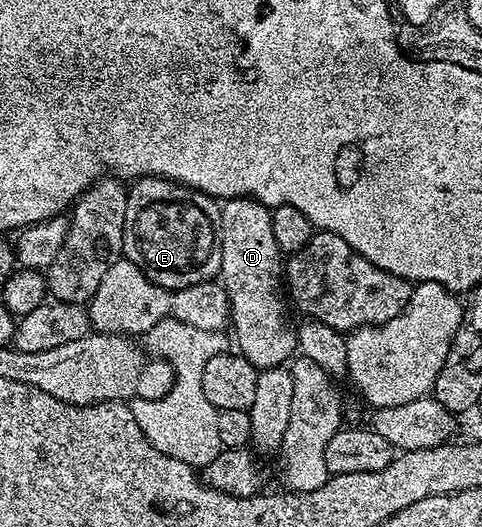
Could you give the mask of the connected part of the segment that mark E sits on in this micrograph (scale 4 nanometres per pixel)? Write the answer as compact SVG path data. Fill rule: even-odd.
M141 176L129 185L126 204L126 223L123 226L123 248L128 259L160 287L180 289L204 281L215 281L220 275L220 204L204 192L192 188L178 190L178 184L160 176ZM152 188L168 188L168 196L152 196ZM160 212L168 212L168 220L184 220L184 228L168 228L168 236L160 236Z

